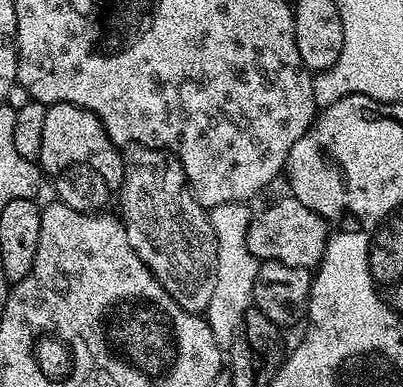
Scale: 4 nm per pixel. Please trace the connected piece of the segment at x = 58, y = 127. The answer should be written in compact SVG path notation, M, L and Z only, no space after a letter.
M65 102L48 107L42 127L38 166L49 176L55 176L70 166L89 166L94 168L94 172L98 172L98 176L102 176L102 180L106 180L110 188L119 188L124 183L124 154L121 147L113 144L94 112L90 112L85 106Z

